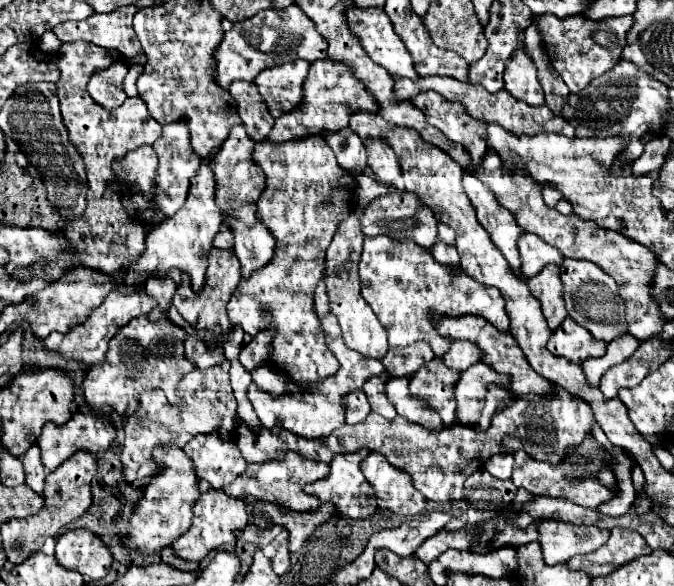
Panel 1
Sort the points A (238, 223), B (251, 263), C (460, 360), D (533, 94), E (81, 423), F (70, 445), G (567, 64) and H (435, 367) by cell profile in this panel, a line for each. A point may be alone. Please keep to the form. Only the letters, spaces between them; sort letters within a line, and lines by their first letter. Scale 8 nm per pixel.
A B
C
D
E F
G
H

